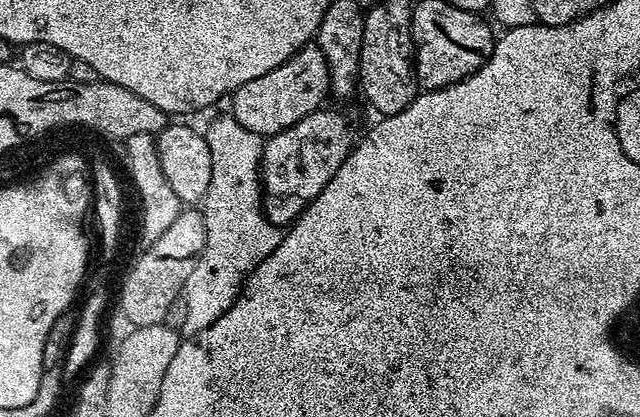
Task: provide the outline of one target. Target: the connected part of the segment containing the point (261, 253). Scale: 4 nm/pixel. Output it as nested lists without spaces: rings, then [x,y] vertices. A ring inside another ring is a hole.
[[[233,115],[214,117],[204,129],[212,151],[212,183],[200,212],[206,224],[206,246],[198,257],[184,290],[187,334],[204,331],[242,294],[256,267],[281,243],[283,230],[264,212],[262,195],[262,147],[264,139],[248,127],[240,127]]]

